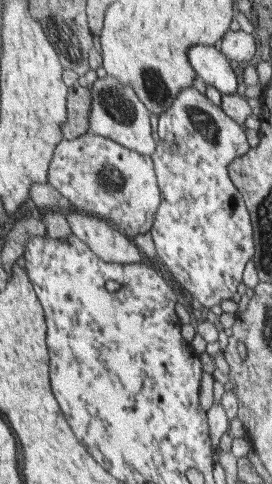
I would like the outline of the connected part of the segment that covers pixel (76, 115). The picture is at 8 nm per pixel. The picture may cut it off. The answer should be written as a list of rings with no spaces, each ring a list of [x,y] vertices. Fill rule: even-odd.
[[[75,84],[68,88],[66,100],[67,116],[61,125],[62,134],[67,140],[73,140],[89,132],[89,113],[92,94],[89,89]]]

